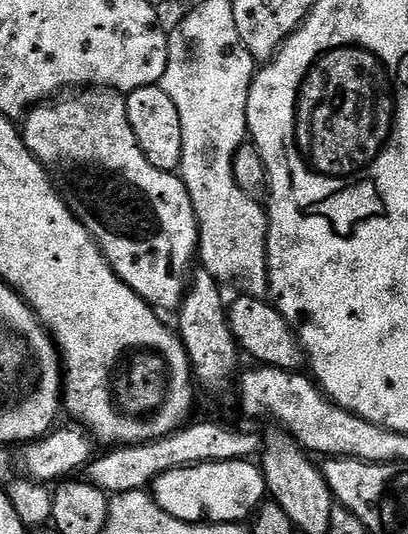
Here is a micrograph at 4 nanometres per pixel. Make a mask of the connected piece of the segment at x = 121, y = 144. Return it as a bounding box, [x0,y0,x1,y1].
[22,88,200,312]

